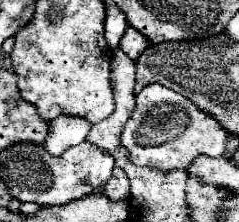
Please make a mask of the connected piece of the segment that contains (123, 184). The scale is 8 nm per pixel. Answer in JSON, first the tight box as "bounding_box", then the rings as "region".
{"bounding_box":[104,167,130,199],"region":[[[114,167],[110,181],[104,185],[104,193],[110,195],[110,199],[128,199],[130,183],[126,179],[126,173],[120,167]]]}

